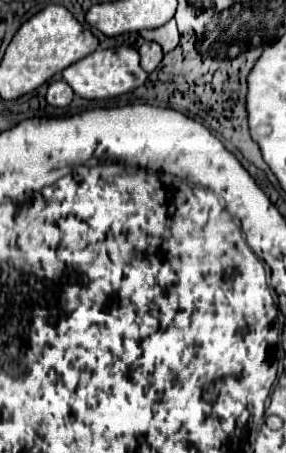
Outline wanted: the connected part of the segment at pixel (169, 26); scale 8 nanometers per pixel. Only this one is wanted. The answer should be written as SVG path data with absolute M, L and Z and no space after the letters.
M171 19L169 23L157 27L157 29L143 29L141 31L141 37L147 39L147 41L155 41L163 47L163 51L171 51L177 47L179 43L179 33L177 33L177 25L175 25L175 19Z

